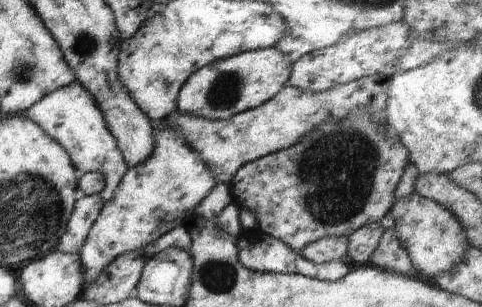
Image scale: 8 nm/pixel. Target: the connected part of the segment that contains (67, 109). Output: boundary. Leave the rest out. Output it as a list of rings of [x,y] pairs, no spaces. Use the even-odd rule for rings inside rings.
[[[76,79],[73,83],[48,93],[26,109],[23,115],[34,121],[53,141],[57,141],[65,149],[75,169],[101,172],[105,176],[105,187],[100,193],[101,199],[104,203],[112,200],[129,165],[119,151],[116,139],[106,126],[103,112],[79,80]]]

